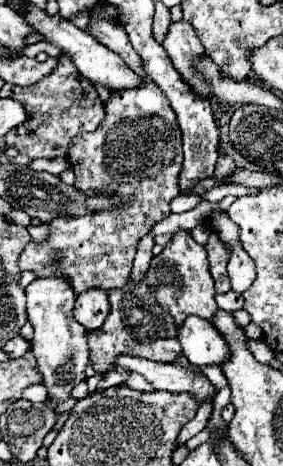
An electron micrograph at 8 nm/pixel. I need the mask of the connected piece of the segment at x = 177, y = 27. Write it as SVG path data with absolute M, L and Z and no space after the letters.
M184 19L172 21L168 33L164 35L162 47L168 51L168 57L172 59L184 81L188 81L188 85L192 85L192 89L196 89L202 97L208 97L208 85L196 77L196 71L190 65L194 57L200 57L204 53L204 47L198 41L192 25L188 25L188 21Z

